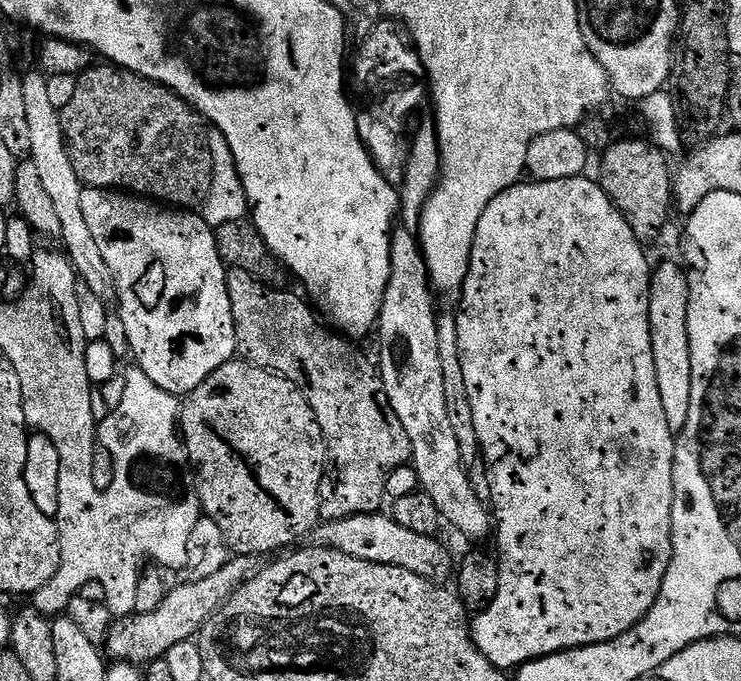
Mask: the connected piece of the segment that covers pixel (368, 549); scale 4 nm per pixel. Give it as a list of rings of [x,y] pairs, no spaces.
[[[371,512],[341,520],[329,520],[315,529],[315,536],[315,543],[319,547],[333,548],[342,554],[350,554],[350,558],[410,570],[410,574],[418,574],[427,580],[444,582],[447,581],[447,576],[449,575],[449,579],[454,572],[454,560],[452,562],[452,556],[440,538],[414,534],[414,530],[398,526],[398,522],[388,514]]]

